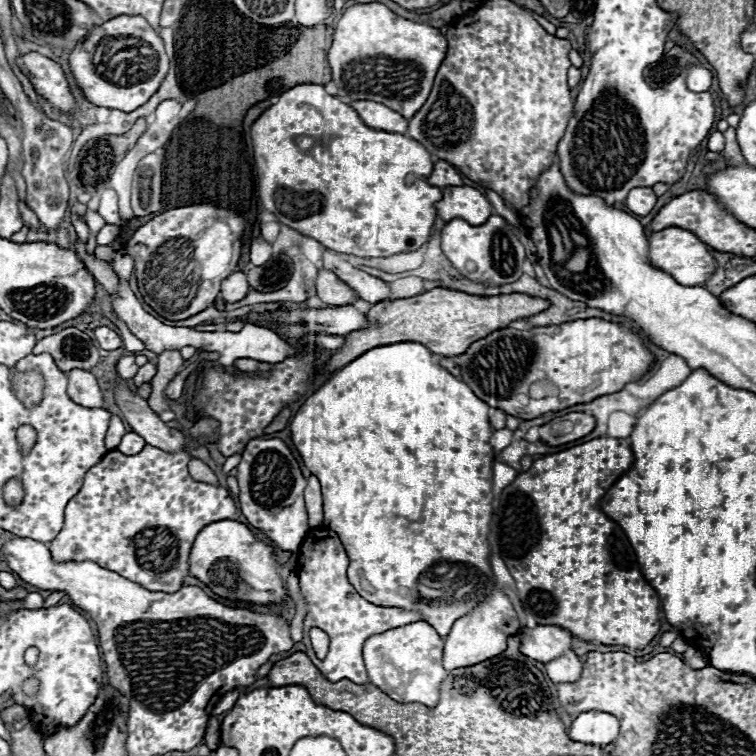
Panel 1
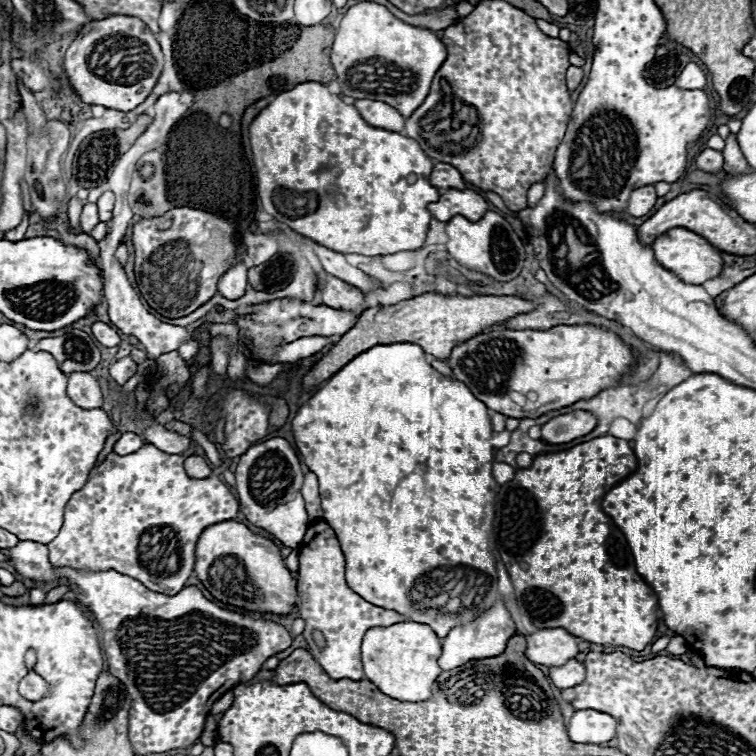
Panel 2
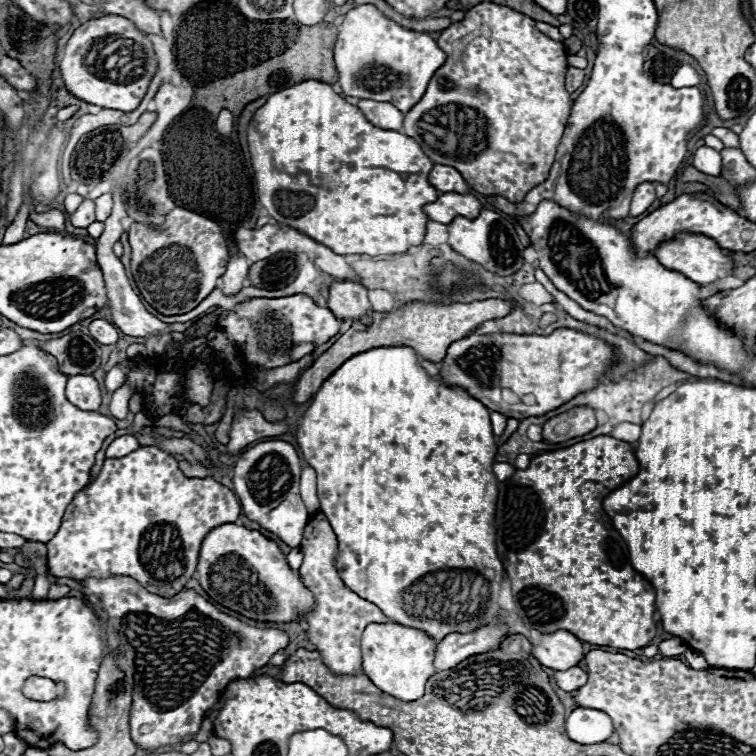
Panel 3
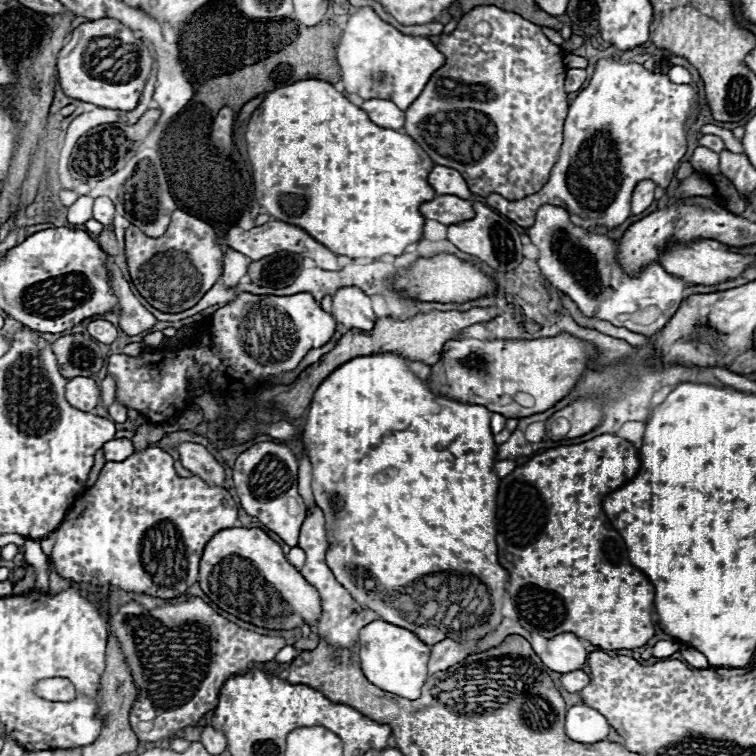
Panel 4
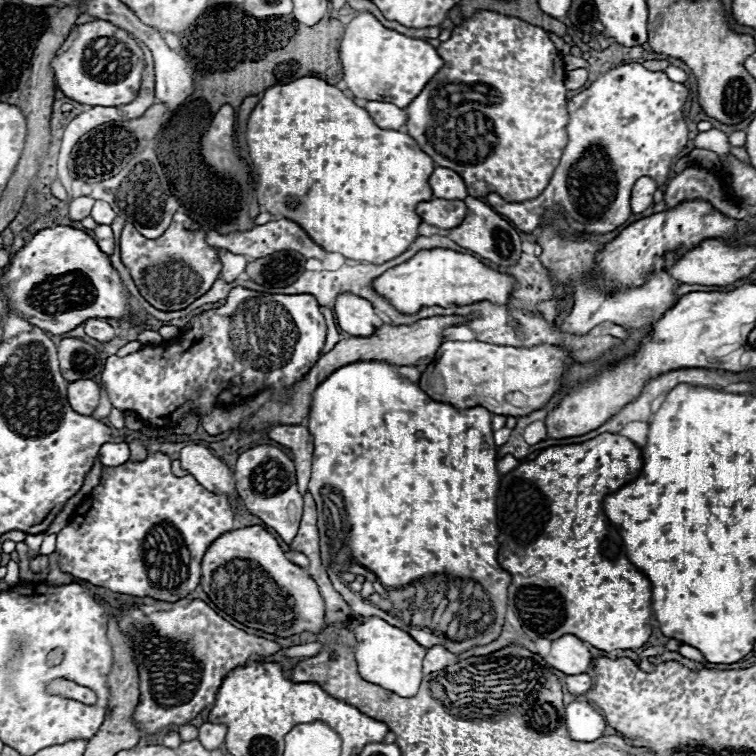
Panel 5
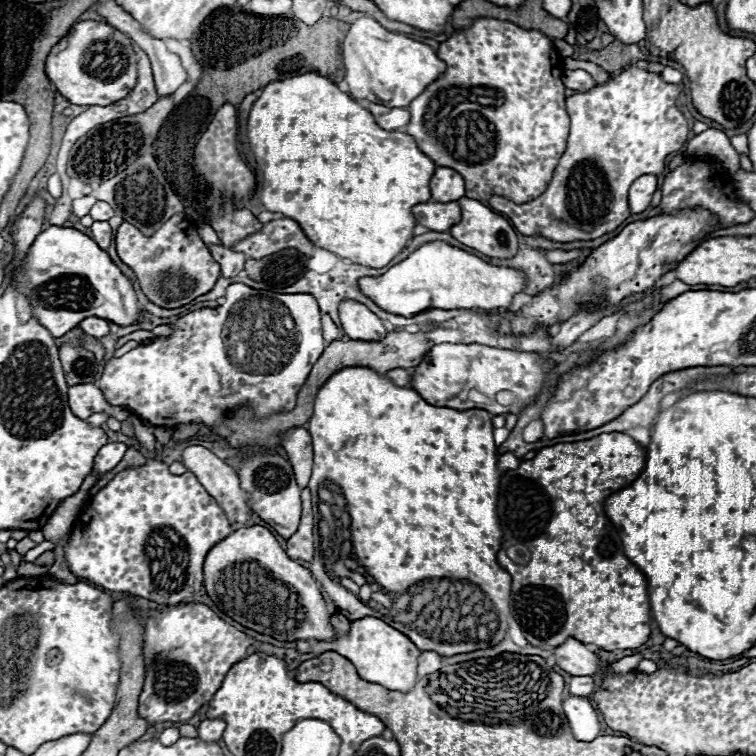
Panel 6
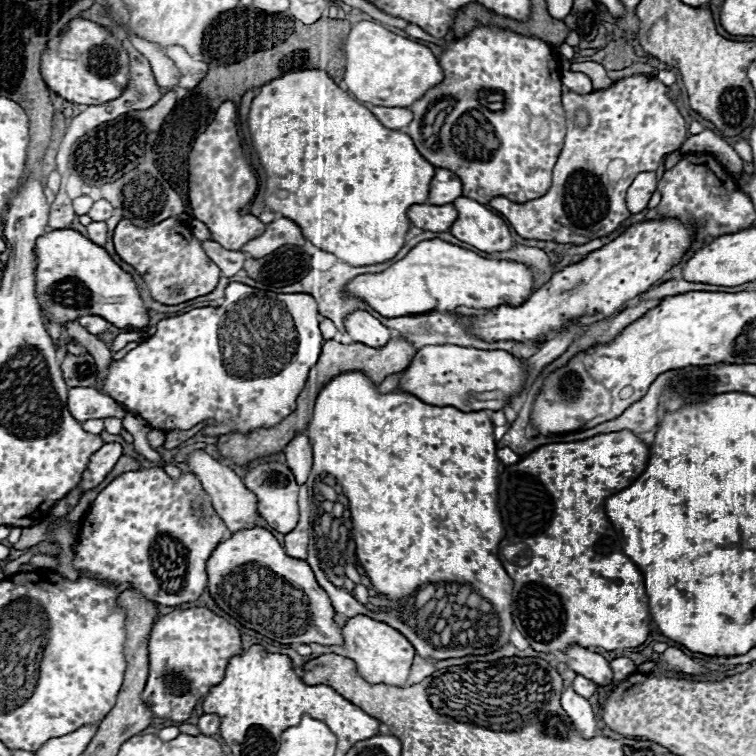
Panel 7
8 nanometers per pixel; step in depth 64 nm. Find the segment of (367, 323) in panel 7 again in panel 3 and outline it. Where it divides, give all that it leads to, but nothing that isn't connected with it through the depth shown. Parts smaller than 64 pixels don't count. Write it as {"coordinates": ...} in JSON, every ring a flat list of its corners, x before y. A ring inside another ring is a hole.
{"coordinates":[[332,282,328,288,328,308,332,308,338,318,352,318,354,322,364,320,370,324,370,318,366,318,372,310,368,302,368,290,360,284]]}

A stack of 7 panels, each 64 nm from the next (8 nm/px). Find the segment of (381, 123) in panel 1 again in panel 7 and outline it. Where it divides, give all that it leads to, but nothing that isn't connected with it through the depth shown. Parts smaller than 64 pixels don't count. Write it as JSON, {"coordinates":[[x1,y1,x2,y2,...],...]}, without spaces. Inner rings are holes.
{"coordinates":[[370,106,372,114,390,130,400,130,412,122,412,112,408,108,384,108,384,106]]}

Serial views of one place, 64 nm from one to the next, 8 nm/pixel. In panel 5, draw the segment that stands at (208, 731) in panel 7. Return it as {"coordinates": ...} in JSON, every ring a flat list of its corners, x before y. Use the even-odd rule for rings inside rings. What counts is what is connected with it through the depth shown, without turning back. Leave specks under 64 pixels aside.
{"coordinates":[[206,722,206,724,200,726,198,740,202,742,204,748,218,750,224,744,224,738,226,738,226,726,224,724,210,724,210,722]]}

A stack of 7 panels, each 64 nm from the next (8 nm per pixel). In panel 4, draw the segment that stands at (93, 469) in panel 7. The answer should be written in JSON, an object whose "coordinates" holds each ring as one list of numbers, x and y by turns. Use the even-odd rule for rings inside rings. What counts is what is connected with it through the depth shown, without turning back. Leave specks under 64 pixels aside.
{"coordinates":[[114,438,104,444,106,460,126,460,134,452,134,444,130,438]]}

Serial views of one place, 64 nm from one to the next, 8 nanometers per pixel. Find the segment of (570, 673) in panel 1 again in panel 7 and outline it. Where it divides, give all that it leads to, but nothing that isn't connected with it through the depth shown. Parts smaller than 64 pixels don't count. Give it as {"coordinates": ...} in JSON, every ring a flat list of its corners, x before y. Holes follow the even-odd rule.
{"coordinates":[[576,676,576,678,574,678,574,682,572,682,572,688,574,688,574,692,578,692,580,696,590,698,590,696,596,692,596,688,598,688,598,686,596,686,592,680,584,678,584,676]]}

